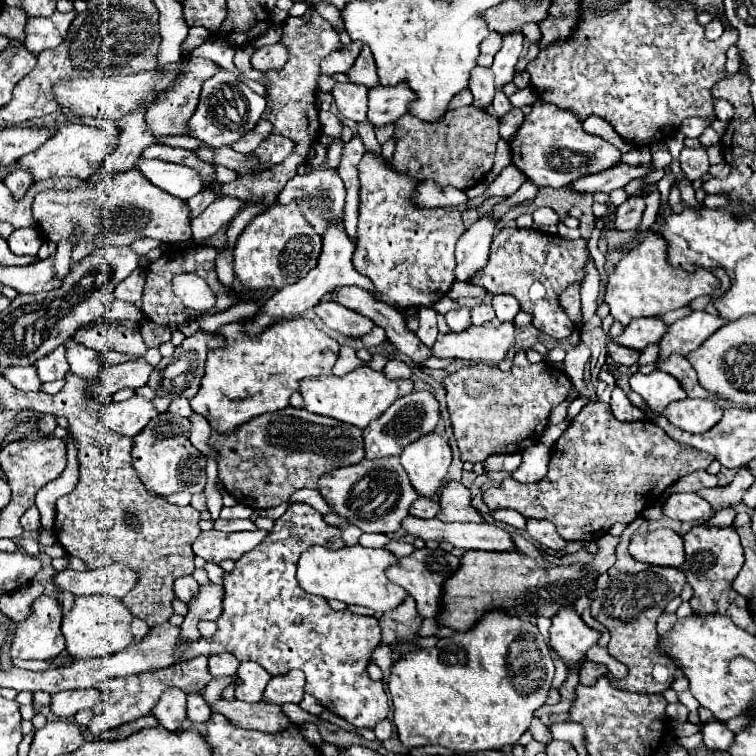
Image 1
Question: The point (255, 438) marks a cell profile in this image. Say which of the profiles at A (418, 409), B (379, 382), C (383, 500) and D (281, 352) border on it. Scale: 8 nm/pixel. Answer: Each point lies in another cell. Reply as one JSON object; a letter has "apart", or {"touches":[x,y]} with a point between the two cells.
{"A":{"touches":[363,443]},"B":{"touches":[333,418]},"C":{"touches":[336,468]},"D":{"touches":[247,421]}}

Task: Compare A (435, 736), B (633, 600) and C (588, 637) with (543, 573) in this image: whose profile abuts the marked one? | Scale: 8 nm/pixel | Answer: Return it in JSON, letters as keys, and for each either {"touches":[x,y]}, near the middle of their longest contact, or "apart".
{"A":{"touches":[494,610]},"B":{"touches":[594,586]},"C":{"touches":[562,608]}}

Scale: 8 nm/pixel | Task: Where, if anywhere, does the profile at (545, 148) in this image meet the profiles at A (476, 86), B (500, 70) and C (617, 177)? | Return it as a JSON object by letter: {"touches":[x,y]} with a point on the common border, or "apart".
{"A":"apart","B":"apart","C":{"touches":[596,172]}}

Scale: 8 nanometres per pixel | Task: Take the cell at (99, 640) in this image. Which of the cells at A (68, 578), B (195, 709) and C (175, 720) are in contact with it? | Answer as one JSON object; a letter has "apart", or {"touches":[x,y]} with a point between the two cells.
{"A":{"touches":[99,593]},"B":"apart","C":"apart"}

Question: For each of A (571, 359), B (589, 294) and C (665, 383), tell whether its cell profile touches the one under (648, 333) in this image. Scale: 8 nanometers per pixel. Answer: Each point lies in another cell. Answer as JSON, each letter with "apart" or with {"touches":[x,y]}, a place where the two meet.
{"A":"apart","B":"apart","C":"apart"}

